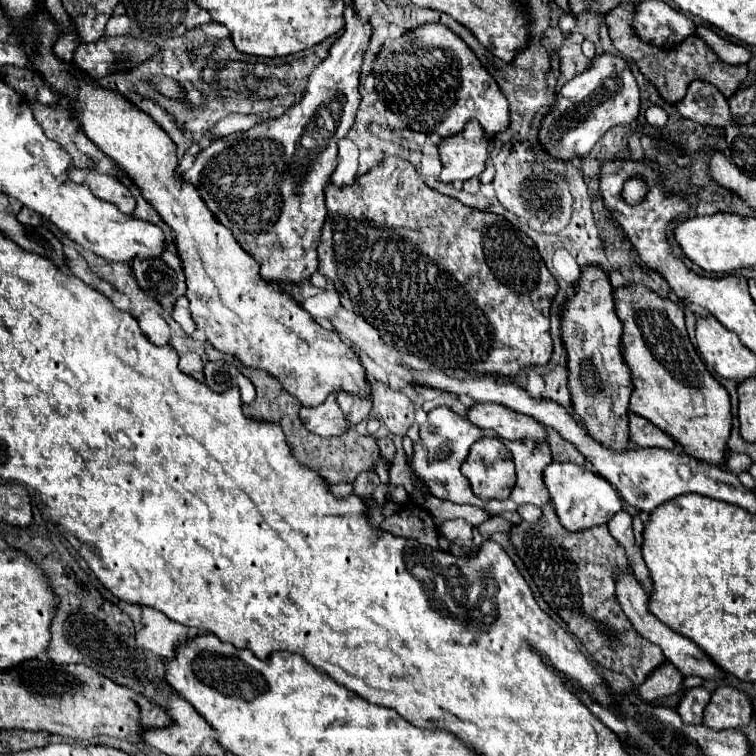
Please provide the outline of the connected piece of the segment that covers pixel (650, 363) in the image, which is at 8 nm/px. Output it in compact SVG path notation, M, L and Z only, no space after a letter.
M637 285L617 287L613 295L615 313L623 323L621 353L631 369L633 381L629 411L649 419L671 435L683 445L687 455L711 465L721 465L731 433L731 401L725 387L705 369L691 345L683 309Z

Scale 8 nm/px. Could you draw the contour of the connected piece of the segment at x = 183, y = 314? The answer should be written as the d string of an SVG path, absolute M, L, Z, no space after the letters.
M175 305L173 307L173 319L185 329L185 333L193 333L193 329L195 329L195 323L193 323L193 319L191 319L191 315L189 315L189 309L183 309L183 307L179 307L179 305Z

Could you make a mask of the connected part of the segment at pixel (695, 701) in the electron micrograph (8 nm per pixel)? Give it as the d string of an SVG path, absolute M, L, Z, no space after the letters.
M693 687L693 689L685 691L677 705L677 713L681 715L683 723L699 725L703 721L703 709L709 703L709 697L711 697L709 691L703 687Z

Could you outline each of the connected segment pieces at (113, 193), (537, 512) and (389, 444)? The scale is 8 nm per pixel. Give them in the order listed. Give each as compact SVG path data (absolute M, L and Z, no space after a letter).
M71 169L69 171L69 177L71 181L77 181L77 183L85 183L89 185L91 193L97 197L97 199L103 199L103 201L109 201L113 205L117 205L117 209L121 213L127 213L131 215L133 209L135 209L135 199L131 195L131 191L115 177L109 177L109 175L101 175L97 173L95 169Z
M525 505L525 507L521 507L517 513L519 513L525 521L529 521L529 523L539 521L541 515L543 515L543 511L541 511L539 507L535 507L535 505Z
M384 437L378 440L378 445L380 448L380 454L382 457L389 460L391 463L396 453L395 445L391 438Z

